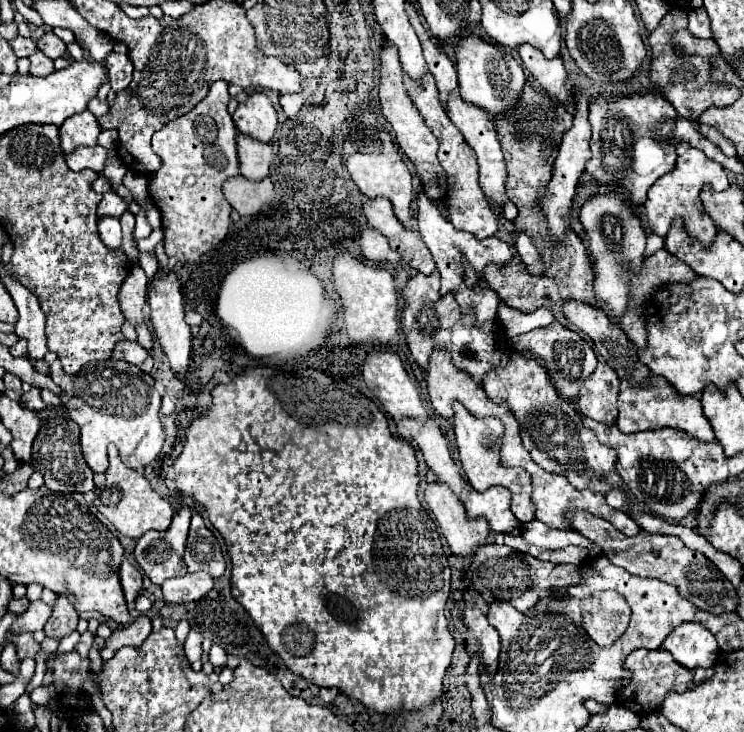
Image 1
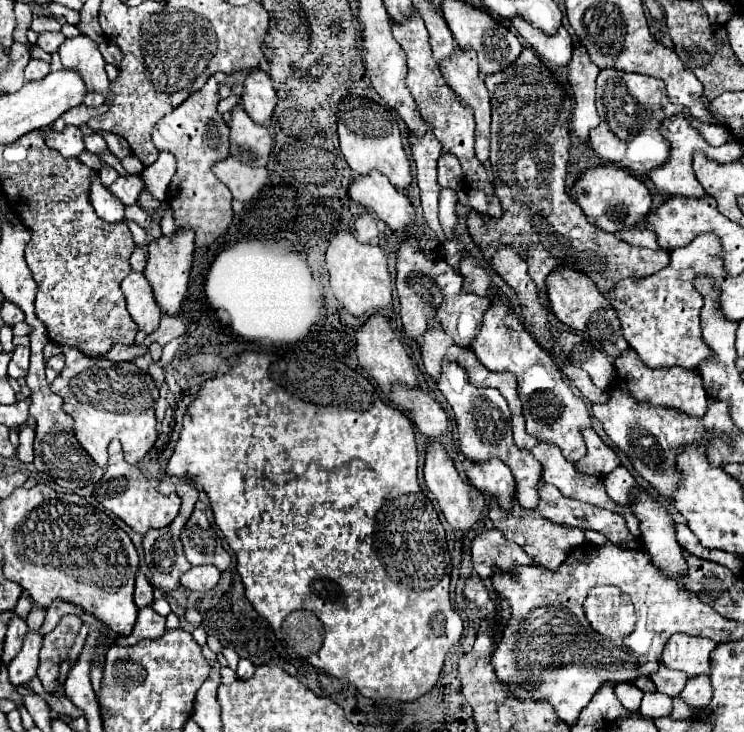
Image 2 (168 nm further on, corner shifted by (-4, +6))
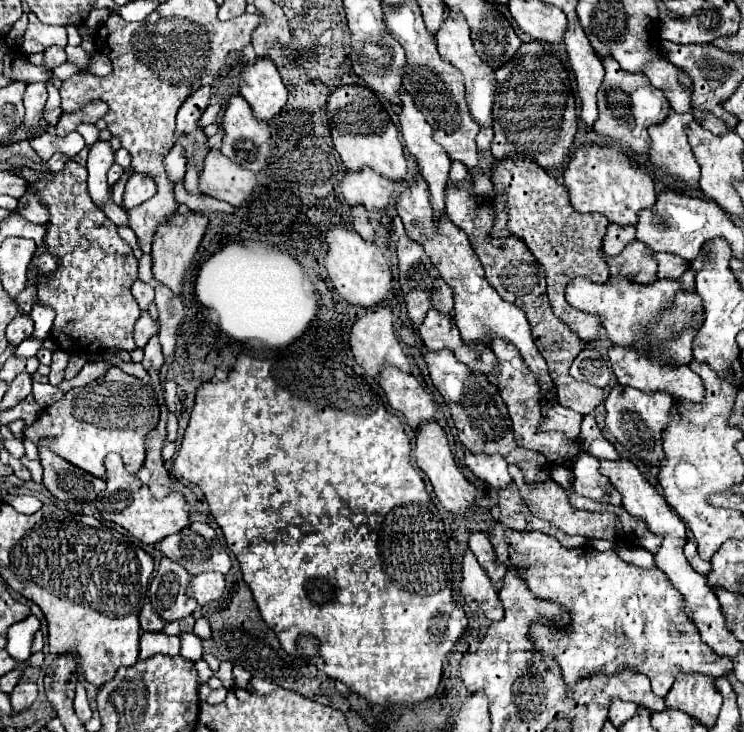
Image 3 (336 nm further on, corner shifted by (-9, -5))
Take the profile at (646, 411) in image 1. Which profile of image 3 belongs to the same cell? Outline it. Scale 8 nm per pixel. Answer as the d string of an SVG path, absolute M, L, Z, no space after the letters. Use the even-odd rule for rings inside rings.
M610 348L608 350L612 370L622 386L632 386L642 392L670 392L672 398L702 402L704 386L702 380L686 366L686 368L666 368L666 364L654 364L650 356L642 356L642 352L630 352L630 348Z

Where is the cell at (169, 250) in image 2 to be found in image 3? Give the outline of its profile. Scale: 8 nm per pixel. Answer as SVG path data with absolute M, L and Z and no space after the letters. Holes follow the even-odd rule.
M174 212L156 228L154 244L152 244L152 262L154 262L152 272L160 284L168 286L176 294L182 292L184 274L190 268L190 262L192 262L192 258L198 250L198 244L206 232L206 226L208 226L208 218L200 212L188 212L188 214Z

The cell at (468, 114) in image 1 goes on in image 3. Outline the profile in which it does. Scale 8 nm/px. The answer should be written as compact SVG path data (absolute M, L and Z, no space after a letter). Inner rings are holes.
M446 8L446 20L444 20L442 28L436 32L436 42L438 42L440 56L444 60L448 60L452 66L456 66L466 78L468 110L470 110L474 122L478 122L478 126L480 126L480 132L476 136L476 144L480 150L486 150L492 144L492 106L494 106L494 90L496 90L494 68L490 68L488 64L484 64L480 60L480 56L476 54L476 50L472 46L470 28L466 24L466 18L460 12L454 12L454 8Z

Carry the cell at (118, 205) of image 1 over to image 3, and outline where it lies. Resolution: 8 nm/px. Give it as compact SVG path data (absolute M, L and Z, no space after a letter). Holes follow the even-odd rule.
M132 174L124 190L124 208L130 210L134 206L140 206L144 200L152 198L154 194L156 194L156 182L152 176Z

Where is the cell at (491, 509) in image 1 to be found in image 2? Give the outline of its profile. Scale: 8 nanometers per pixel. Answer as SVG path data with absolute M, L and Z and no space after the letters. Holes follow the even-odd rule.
M491 459L485 465L475 465L475 463L465 463L465 473L469 477L469 483L491 497L499 501L499 507L503 511L513 509L513 499L515 499L515 477L505 463L499 459Z

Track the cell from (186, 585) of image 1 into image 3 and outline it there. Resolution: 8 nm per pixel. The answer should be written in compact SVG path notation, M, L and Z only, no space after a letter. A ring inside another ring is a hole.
M204 572L190 578L190 584L186 588L188 596L194 598L200 606L210 604L218 600L224 592L224 576L218 572Z

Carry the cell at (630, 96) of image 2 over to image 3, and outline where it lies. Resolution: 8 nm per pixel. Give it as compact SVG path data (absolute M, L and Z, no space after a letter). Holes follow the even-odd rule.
M612 56L602 58L602 62L606 76L602 88L598 90L598 120L594 122L594 130L624 148L634 148L634 152L646 154L650 150L648 126L660 124L668 116L670 104L662 90L654 88L646 76L622 72Z

